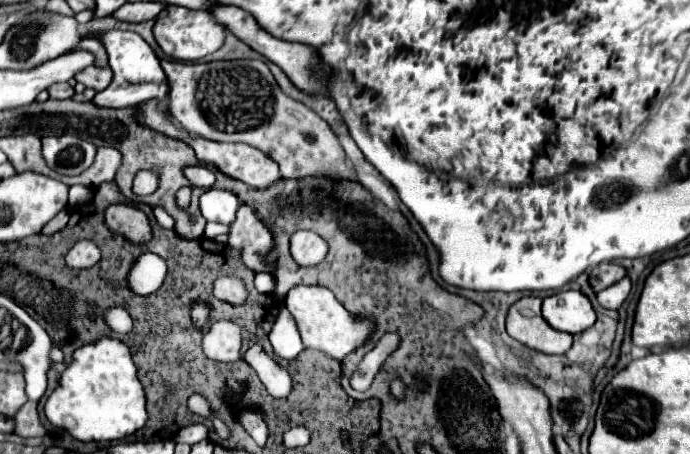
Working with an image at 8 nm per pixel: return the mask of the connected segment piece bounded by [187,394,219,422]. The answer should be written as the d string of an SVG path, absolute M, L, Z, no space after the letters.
M191 394L187 406L191 412L195 412L195 414L199 414L199 416L203 416L203 418L209 418L209 420L213 420L213 422L219 420L219 418L213 414L213 408L211 408L209 400L207 400L205 396L201 396L201 394Z

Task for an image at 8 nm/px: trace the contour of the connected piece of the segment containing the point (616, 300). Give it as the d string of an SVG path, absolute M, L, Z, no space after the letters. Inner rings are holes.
M625 276L623 280L615 282L613 286L601 290L601 292L597 294L597 300L599 300L599 304L601 304L603 308L617 310L617 308L625 302L625 298L629 296L629 290L631 290L631 280Z

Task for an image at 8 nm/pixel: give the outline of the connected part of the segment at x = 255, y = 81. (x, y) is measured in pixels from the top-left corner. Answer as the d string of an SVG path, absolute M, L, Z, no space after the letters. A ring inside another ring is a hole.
M263 60L203 64L203 94L193 94L185 86L183 92L175 92L171 86L169 112L191 136L251 144L279 164L283 178L325 174L357 180L357 174L345 164L343 148L329 124L303 102L285 96Z

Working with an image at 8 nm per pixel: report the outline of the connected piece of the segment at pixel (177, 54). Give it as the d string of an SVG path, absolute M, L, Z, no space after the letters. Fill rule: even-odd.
M165 6L153 28L155 40L161 46L161 50L175 60L185 60L185 62L197 62L209 54L213 54L217 48L221 48L223 38L225 38L225 28L213 20L213 16L207 16L207 12L191 10L185 6Z

